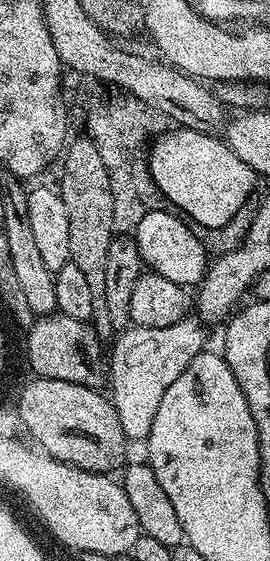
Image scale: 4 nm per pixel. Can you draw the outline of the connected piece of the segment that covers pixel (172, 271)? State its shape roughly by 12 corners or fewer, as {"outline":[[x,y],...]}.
{"outline":[[144,210],[133,238],[142,266],[184,289],[209,254],[196,228]]}

